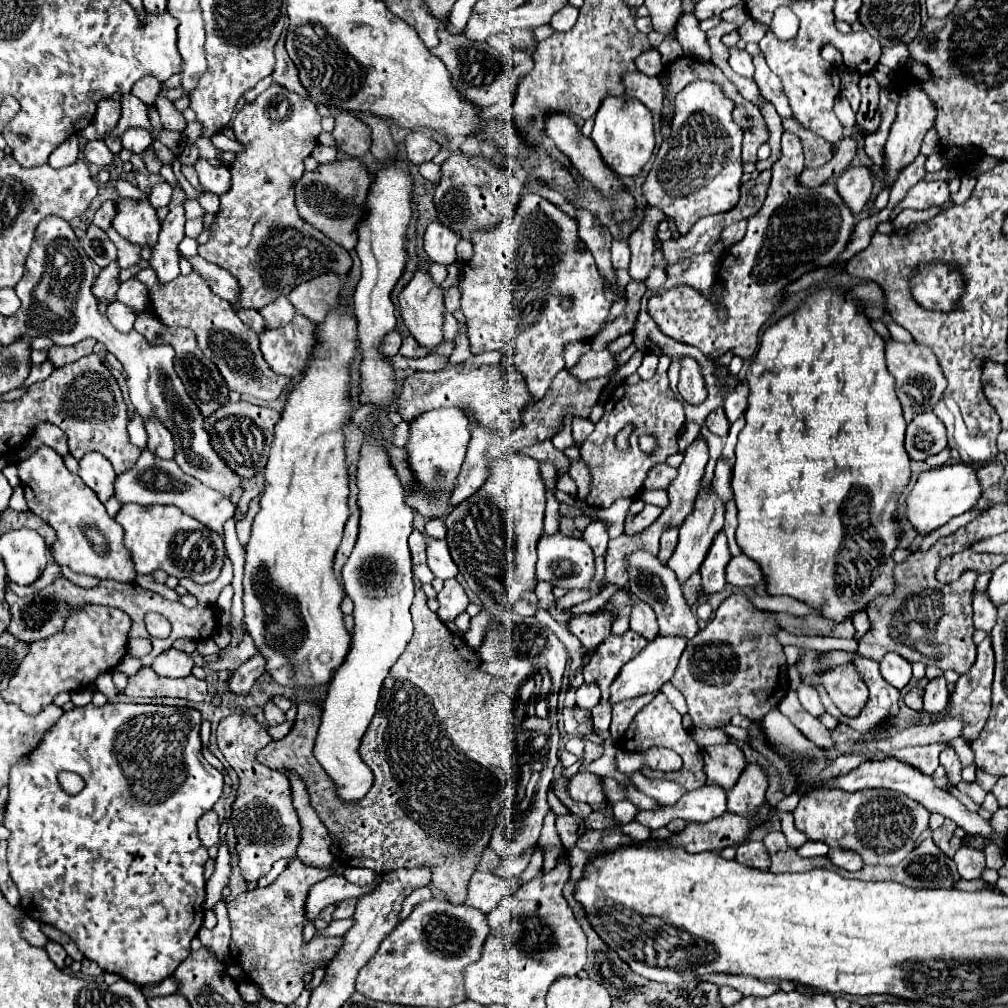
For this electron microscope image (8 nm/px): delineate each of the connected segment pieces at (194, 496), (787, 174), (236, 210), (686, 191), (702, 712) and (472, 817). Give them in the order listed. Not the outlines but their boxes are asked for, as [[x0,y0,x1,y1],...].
[[116,448,234,532],[648,132,854,360],[198,84,352,310],[642,80,744,236],[670,594,788,728],[256,580,508,904]]

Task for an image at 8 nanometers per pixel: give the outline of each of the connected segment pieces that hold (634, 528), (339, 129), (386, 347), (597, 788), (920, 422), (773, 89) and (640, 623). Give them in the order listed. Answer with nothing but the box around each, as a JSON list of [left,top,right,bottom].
[[626,504,662,536],[332,112,370,158],[380,330,402,356],[568,774,610,810],[904,412,948,462],[746,44,794,118],[630,596,660,642]]

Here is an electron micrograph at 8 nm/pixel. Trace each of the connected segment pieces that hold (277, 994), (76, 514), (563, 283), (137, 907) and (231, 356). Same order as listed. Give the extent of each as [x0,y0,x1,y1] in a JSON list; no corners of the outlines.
[[226,858,344,1006],[18,446,136,582],[458,194,610,402],[4,704,222,988],[136,268,290,400]]

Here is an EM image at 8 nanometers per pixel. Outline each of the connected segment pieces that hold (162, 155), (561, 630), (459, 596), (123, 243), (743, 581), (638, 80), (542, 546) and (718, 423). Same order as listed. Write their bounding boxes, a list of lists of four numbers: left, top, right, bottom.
[[152,140,175,166],[536,610,583,679],[438,580,468,622],[106,226,140,268],[726,554,762,588],[622,72,662,114],[536,532,594,590],[706,408,730,438]]

